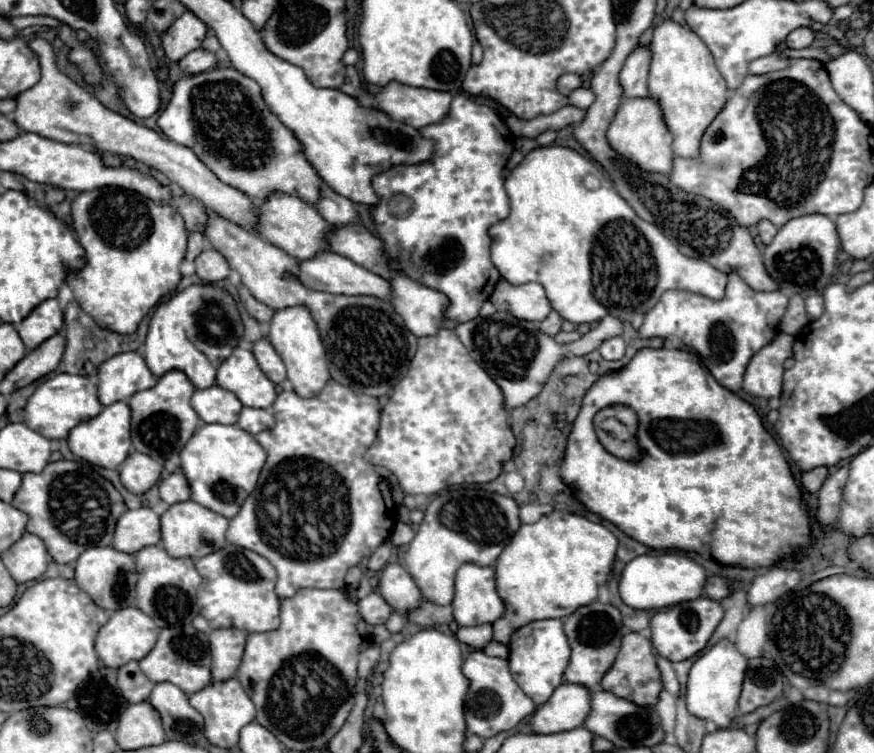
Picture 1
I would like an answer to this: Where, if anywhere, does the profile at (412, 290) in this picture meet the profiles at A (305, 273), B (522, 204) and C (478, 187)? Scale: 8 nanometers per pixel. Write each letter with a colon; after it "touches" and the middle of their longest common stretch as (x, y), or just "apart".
A: touches (392, 291)
B: apart
C: touches (430, 288)

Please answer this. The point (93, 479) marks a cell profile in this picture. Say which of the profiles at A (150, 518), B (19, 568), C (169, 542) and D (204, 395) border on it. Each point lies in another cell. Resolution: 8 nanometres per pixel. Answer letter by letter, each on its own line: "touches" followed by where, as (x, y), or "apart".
A: touches (115, 526)
B: touches (39, 537)
C: apart
D: apart

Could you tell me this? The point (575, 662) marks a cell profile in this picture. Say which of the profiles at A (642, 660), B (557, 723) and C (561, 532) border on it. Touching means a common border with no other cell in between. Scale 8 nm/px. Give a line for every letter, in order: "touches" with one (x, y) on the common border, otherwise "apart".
A: touches (614, 660)
B: touches (578, 684)
C: touches (585, 604)

